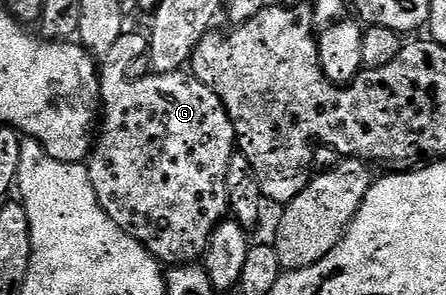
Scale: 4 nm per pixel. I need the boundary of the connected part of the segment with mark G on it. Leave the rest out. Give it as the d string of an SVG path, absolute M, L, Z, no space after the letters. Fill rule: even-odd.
M126 30L119 36L118 41L116 41L109 54L102 58L98 71L100 73L99 103L102 105L102 120L104 116L104 125L101 128L99 125L98 135L95 137L94 147L90 153L90 159L86 164L88 177L94 186L94 194L102 206L102 210L106 210L108 217L120 229L128 233L129 236L133 236L135 240L139 240L142 247L155 260L160 261L161 265L164 266L191 265L203 257L204 251L208 249L208 243L214 234L214 230L229 215L226 174L230 170L230 158L238 148L236 131L226 114L226 106L222 106L218 94L214 94L214 90L210 90L210 86L206 86L198 77L189 74L187 71L157 72L146 78L131 79L128 75L128 67L133 64L135 59L147 55L147 51L148 36L145 33L138 34L132 32L132 30Z

